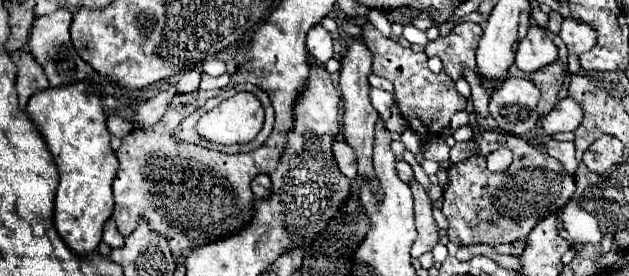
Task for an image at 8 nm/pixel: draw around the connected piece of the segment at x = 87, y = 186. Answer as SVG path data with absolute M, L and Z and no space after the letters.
M90 81L46 89L28 101L26 113L52 151L52 159L60 171L54 205L54 227L62 241L76 255L88 257L98 249L102 241L102 227L112 217L112 181L118 169L116 153L110 149L102 93Z

